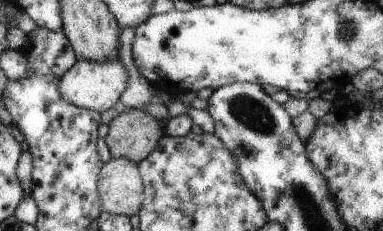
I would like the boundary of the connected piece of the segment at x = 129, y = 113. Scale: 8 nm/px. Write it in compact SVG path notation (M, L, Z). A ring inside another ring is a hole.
M131 108L108 124L105 141L112 157L127 157L139 163L163 141L163 127L142 108Z

